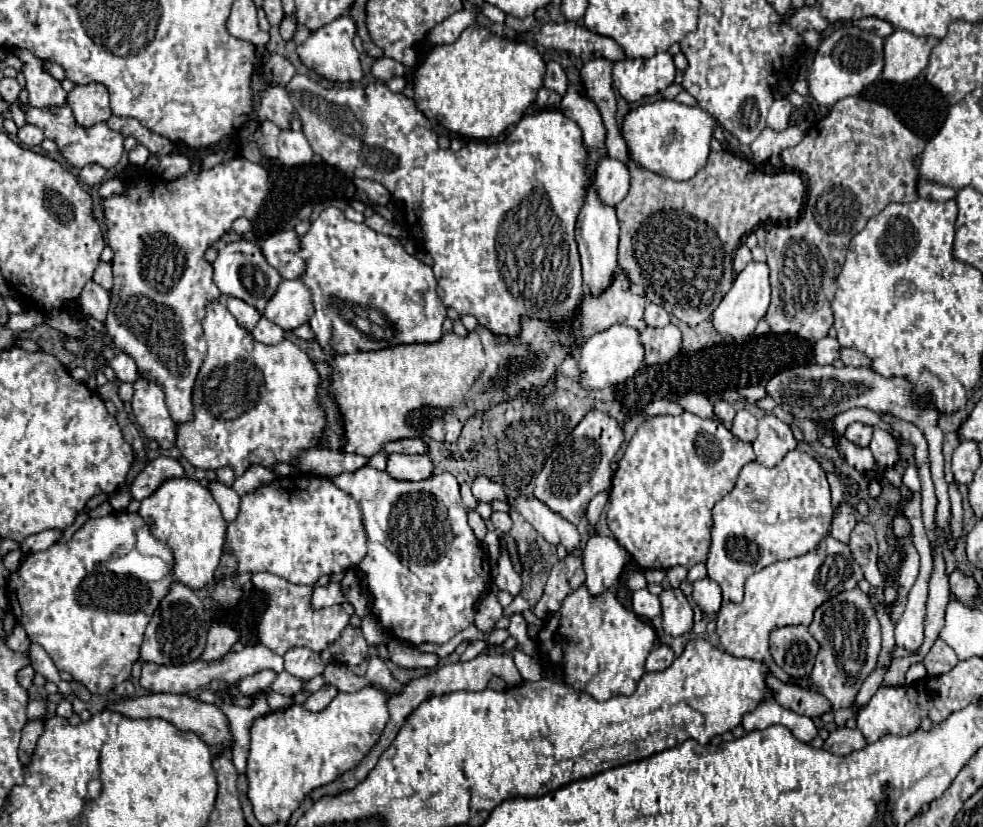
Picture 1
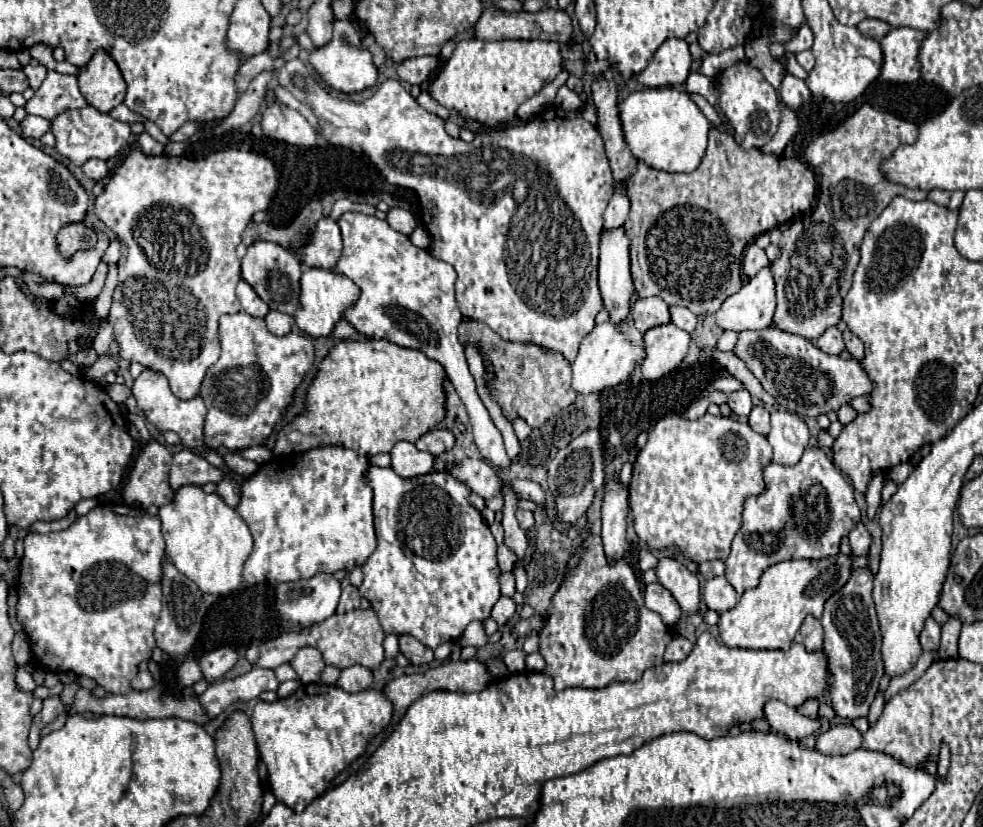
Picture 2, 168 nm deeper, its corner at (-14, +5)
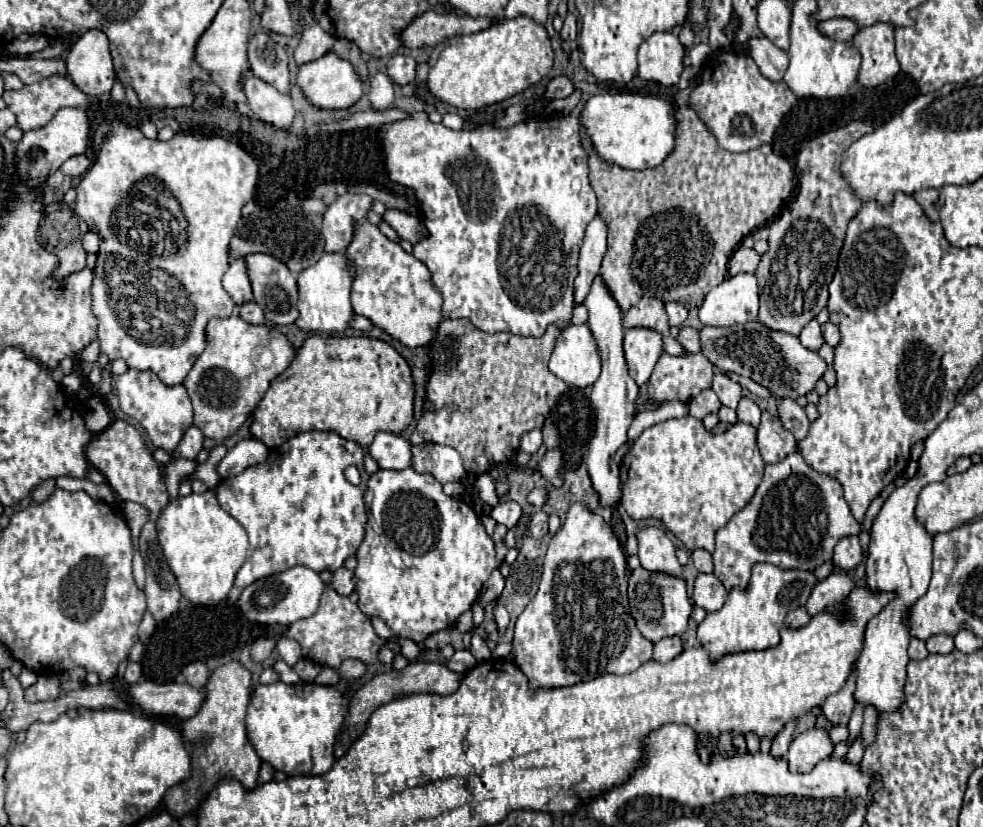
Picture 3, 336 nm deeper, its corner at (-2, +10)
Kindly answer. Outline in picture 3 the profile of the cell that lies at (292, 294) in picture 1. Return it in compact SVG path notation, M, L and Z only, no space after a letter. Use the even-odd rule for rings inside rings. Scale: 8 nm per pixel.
M324 254L314 266L298 274L298 320L294 322L304 332L344 332L354 318L350 306L350 288L354 272L346 268L344 254Z

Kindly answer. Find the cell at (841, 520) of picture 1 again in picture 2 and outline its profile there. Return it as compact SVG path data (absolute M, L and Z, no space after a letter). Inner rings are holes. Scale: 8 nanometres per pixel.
M858 523L858 527L850 531L848 539L850 539L850 547L852 547L854 555L868 555L872 537L870 537L870 533L866 531L866 527L862 523Z

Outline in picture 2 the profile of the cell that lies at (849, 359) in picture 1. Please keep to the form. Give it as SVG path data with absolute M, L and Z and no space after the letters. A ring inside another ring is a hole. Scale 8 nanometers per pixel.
M846 329L842 335L844 335L846 351L848 351L854 359L862 359L862 357L864 357L864 345L862 345L862 341L860 341L856 335L852 335L850 329Z

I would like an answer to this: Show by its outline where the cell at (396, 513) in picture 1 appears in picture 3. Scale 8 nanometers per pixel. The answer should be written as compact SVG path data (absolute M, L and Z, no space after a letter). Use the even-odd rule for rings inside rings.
M414 468L370 474L364 502L368 510L366 536L356 552L358 566L354 570L358 606L364 616L382 618L396 636L410 638L416 644L438 630L454 626L458 616L470 610L480 596L482 584L496 568L494 542L486 534L482 520L466 502L446 496L432 474L418 474Z

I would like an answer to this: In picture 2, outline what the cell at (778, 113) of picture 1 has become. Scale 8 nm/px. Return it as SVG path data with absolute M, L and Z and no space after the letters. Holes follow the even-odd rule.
M786 71L780 83L780 97L790 109L798 109L802 105L802 97L810 97L810 91L802 79Z

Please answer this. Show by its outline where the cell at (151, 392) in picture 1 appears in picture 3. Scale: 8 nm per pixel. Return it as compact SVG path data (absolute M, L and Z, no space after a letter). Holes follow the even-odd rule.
M126 370L116 378L116 394L120 400L120 408L134 420L142 424L148 432L150 440L164 448L168 454L176 450L184 432L192 426L192 402L186 394L186 388L180 386L164 386L158 376L150 370Z

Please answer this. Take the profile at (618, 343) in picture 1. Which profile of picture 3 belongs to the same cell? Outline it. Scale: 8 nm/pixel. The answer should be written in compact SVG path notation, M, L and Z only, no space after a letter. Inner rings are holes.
M572 324L562 330L548 368L574 388L588 388L598 380L602 368L600 354L588 324Z

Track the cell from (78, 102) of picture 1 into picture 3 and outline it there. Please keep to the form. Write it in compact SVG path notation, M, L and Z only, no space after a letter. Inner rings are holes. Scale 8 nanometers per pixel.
M88 30L70 48L66 70L72 82L88 96L106 96L114 86L114 68L108 38L100 30Z

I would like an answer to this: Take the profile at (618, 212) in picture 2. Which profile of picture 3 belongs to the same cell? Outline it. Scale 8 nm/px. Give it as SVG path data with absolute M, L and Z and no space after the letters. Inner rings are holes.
M596 216L586 228L584 244L580 248L580 260L578 260L578 278L574 282L574 288L576 288L574 302L576 304L584 302L590 290L590 284L600 270L600 262L606 252L606 230L608 226L600 216Z

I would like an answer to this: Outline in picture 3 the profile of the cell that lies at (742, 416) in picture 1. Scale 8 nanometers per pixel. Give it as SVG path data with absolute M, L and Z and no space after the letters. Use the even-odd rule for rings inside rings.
M742 398L740 400L740 404L736 408L736 414L738 414L738 420L740 422L746 422L750 426L758 426L760 424L760 408L750 398Z

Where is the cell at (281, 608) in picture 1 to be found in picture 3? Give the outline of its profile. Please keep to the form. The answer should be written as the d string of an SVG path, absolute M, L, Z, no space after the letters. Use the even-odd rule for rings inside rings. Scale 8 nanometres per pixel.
M340 568L334 572L334 578L332 578L332 584L330 584L340 596L350 596L354 586L356 586L356 580L354 580L354 572L346 570L346 568Z

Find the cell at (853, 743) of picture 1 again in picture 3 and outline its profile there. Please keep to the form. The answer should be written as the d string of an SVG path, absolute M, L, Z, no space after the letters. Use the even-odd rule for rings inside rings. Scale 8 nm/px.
M810 728L798 734L786 754L792 772L810 772L818 762L834 752L834 742L826 728Z

